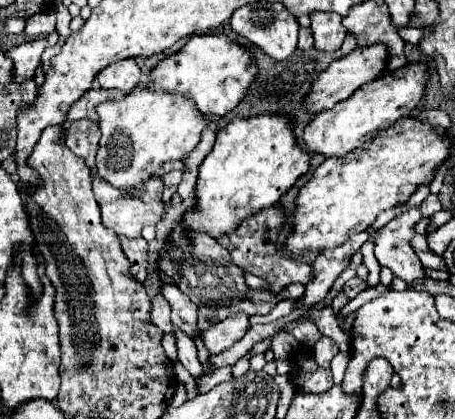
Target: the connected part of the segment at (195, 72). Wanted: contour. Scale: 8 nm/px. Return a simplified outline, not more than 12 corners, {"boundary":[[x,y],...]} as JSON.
{"boundary":[[194,35],[148,75],[150,91],[226,115],[258,73],[226,35]]}

